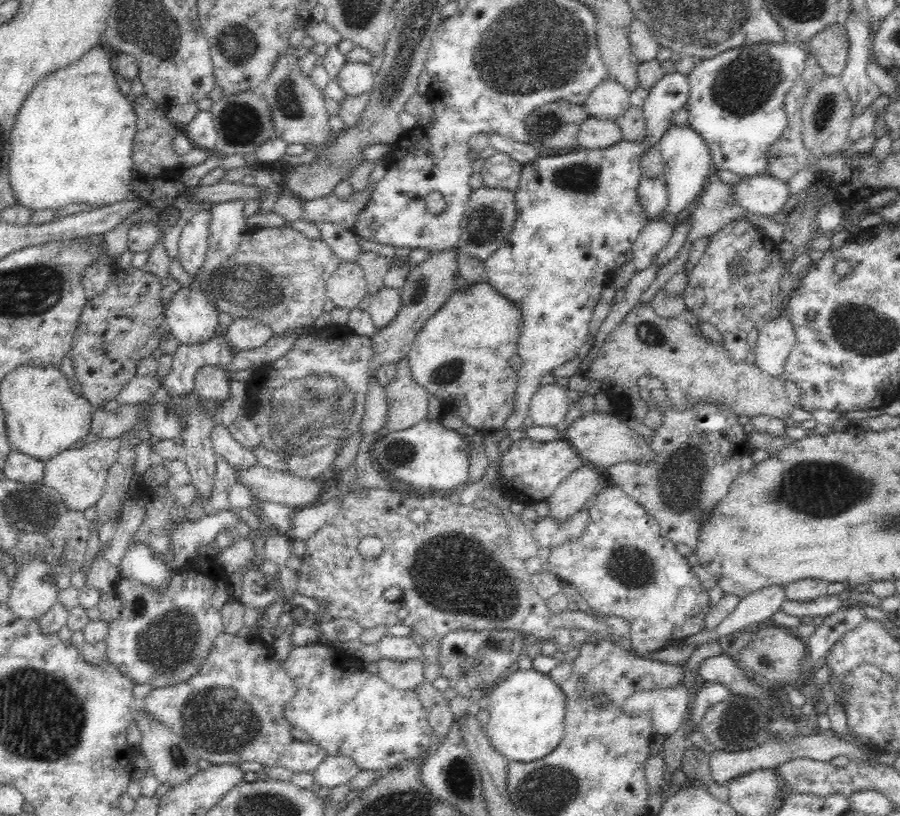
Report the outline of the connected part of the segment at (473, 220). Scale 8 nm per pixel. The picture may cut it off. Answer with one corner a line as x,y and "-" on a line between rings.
482,187
473,190
461,224
459,247
468,256
485,261
510,236
518,216
516,194
506,188

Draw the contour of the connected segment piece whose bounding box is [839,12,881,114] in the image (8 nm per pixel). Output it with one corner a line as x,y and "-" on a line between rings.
853,12
847,16
844,25
848,35
848,52
846,66
839,77
854,105
855,114
858,114
862,108
872,106
881,95
878,86
866,75
866,66
873,61
871,54
873,31

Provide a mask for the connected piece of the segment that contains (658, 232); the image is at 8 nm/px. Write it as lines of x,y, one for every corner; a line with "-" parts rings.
664,220
649,221
632,246
632,261
637,270
644,270
657,261
658,253
670,241
674,226

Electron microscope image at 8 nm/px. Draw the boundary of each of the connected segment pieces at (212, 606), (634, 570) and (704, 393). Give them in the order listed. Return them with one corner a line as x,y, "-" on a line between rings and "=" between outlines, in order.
209,556
196,558
170,578
166,590
160,592
157,588
146,588
133,579
120,577
114,591
121,600
121,611
116,619
109,622
108,636
104,640
107,645
106,662
114,664
133,685
148,684
152,690
184,684
202,670
204,662
210,656
214,640
224,633
220,608
230,598
228,575
=
608,483
599,488
586,506
588,524
576,540
550,546
550,556
545,569
564,582
574,586
591,610
603,615
618,616
627,620
632,648
638,654
662,651
665,647
684,641
704,630
704,617
710,611
708,593
696,579
686,552
660,534
660,525
647,514
622,488
=
639,303
624,317
624,320
602,342
598,348
596,358
592,360
585,375
590,380
598,380
600,388
608,396
614,398
614,402
626,404
626,390
636,390
636,380
642,374
651,374
659,378
666,387
670,402
678,412
684,412
698,403
712,404
714,407
722,407
738,415
756,416
764,414
786,420
788,412
792,412
792,404
788,400
784,390
783,379
772,377
764,371
760,371
756,365
744,362
736,362
728,354
721,343
716,343
706,338
699,326
690,325
681,318
663,319
658,317
650,303

